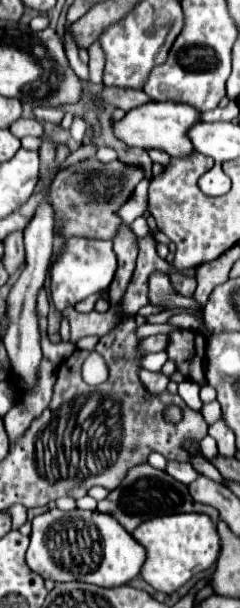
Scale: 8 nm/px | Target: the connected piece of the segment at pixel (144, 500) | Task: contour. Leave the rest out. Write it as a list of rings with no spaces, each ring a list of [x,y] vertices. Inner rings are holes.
[[[147,462],[133,466],[127,472],[127,476],[123,478],[123,482],[115,490],[111,490],[105,500],[101,500],[97,504],[97,510],[111,514],[127,532],[133,532],[139,524],[143,524],[149,518],[167,516],[167,514],[175,514],[175,512],[205,512],[211,516],[213,522],[219,518],[219,512],[215,508],[193,502],[185,484],[169,478],[169,474],[165,474],[163,470],[151,468]],[[119,504],[121,504],[121,510],[119,510]]]

